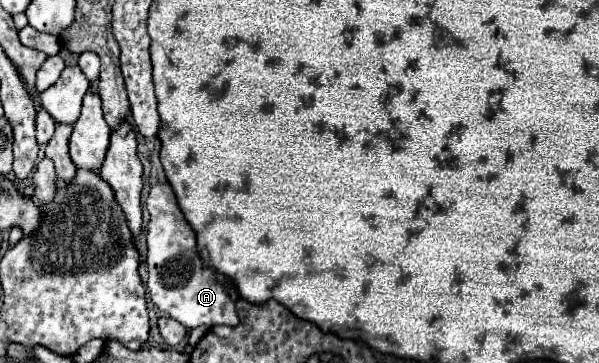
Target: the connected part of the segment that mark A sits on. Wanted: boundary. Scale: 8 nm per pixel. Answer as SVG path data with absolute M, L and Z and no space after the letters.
M168 183L154 185L146 199L146 209L150 213L146 243L148 243L148 289L152 303L168 317L180 321L184 327L214 327L214 325L230 325L238 323L236 303L230 295L232 283L228 277L214 269L206 269L198 249L196 249L196 233L184 219L174 191Z

